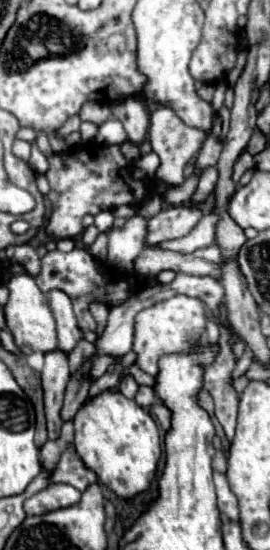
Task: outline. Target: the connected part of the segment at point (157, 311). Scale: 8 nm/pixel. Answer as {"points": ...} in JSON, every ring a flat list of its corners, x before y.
{"points":[[180,294,180,296,168,298,168,300,156,302,150,308,144,308,142,312,138,312,136,324,134,324,132,352,136,352,136,366,142,368,144,372,156,376,158,360,164,354,190,350,190,346,202,338,204,324,206,324,206,314,204,314,204,306,198,298]]}

